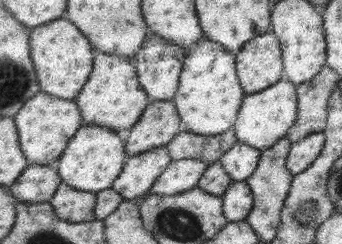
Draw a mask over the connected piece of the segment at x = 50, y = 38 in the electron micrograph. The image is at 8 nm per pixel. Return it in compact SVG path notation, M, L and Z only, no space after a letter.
M63 17L32 28L30 33L31 55L42 92L75 100L82 92L83 86L90 79L94 71L94 57L96 50L91 45L90 38L74 24Z

